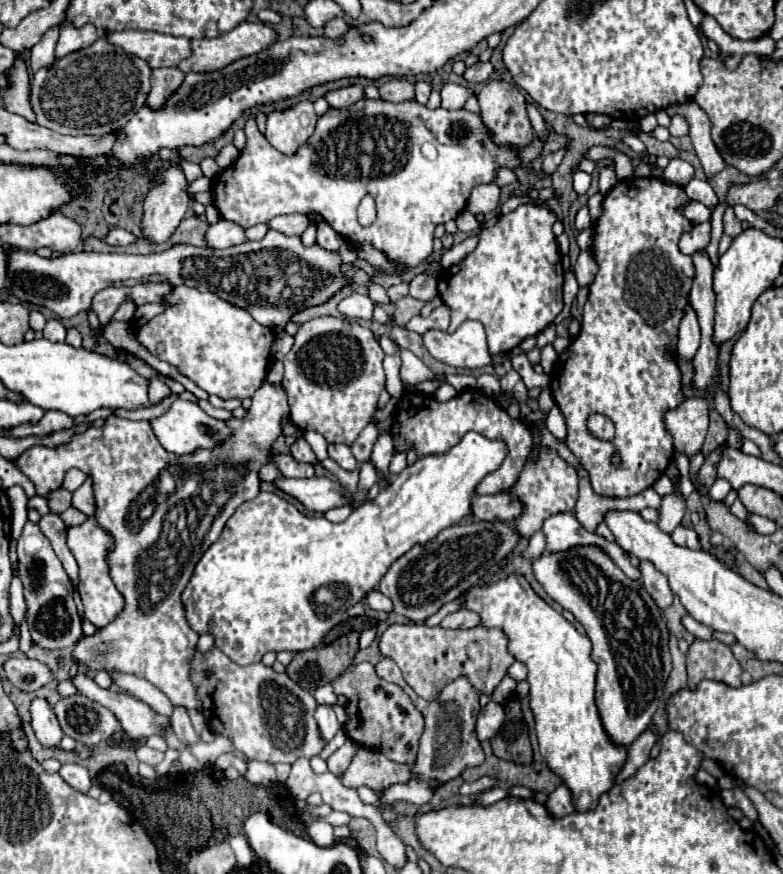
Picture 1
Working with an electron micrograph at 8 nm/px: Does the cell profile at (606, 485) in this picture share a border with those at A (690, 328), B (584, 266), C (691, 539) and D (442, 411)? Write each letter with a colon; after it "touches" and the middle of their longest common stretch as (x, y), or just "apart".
A: touches (678, 325)
B: touches (597, 266)
C: apart
D: apart

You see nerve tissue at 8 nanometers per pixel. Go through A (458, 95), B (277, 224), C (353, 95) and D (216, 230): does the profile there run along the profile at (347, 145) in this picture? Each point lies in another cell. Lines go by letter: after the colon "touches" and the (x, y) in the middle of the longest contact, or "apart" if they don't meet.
A: touches (451, 109)
B: touches (287, 214)
C: touches (347, 106)
D: touches (234, 222)

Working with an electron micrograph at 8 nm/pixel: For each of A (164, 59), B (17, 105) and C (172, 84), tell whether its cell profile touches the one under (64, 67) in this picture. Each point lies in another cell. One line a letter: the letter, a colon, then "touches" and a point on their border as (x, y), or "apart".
A: touches (126, 51)
B: touches (31, 105)
C: touches (150, 86)

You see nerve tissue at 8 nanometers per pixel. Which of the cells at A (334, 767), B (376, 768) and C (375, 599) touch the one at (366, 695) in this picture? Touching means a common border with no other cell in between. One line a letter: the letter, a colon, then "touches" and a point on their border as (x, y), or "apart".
A: touches (354, 741)
B: touches (385, 755)
C: apart

